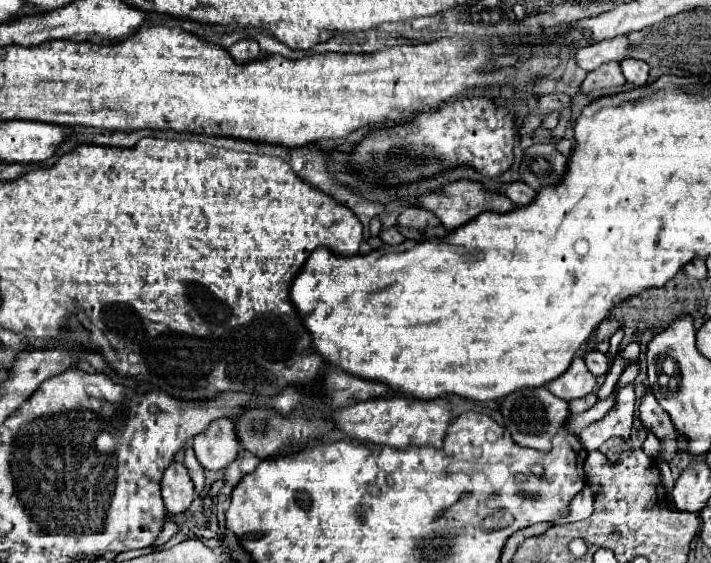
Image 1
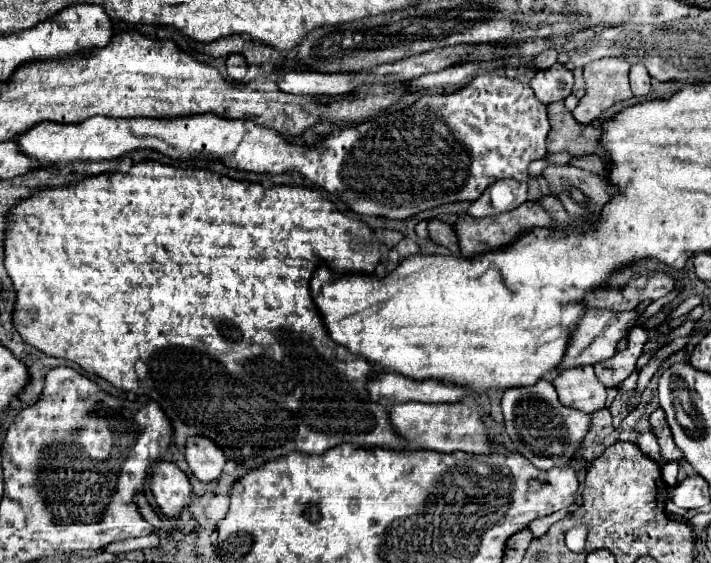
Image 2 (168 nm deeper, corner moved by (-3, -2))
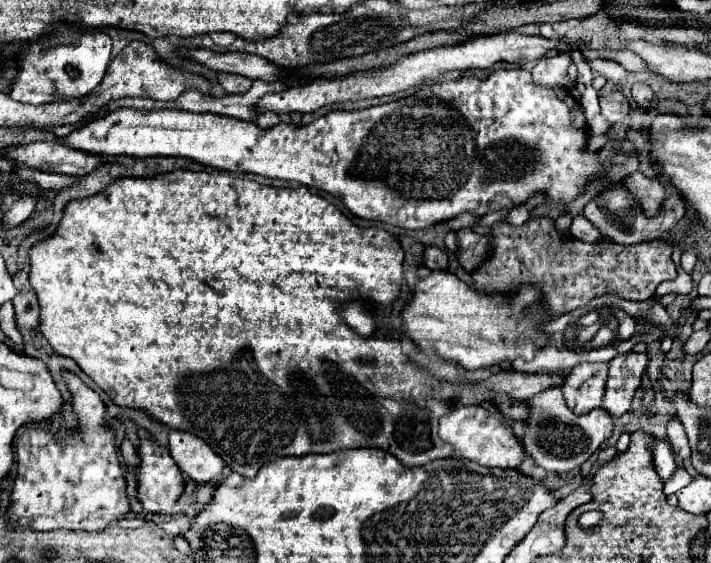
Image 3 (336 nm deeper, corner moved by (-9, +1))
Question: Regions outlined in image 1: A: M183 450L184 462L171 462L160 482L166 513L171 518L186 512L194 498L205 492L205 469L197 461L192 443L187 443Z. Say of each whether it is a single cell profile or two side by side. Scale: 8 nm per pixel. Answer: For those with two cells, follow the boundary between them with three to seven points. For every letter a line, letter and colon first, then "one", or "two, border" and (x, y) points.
A: two, border (182, 462), (189, 474), (193, 488), (198, 494)

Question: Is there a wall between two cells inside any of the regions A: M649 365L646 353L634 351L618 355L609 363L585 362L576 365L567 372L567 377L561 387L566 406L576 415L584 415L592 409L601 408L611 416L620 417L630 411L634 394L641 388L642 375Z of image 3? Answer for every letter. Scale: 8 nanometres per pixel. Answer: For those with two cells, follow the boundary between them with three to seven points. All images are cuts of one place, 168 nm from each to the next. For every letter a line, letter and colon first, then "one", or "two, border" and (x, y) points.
A: two, border (609, 363), (605, 385), (601, 407)

